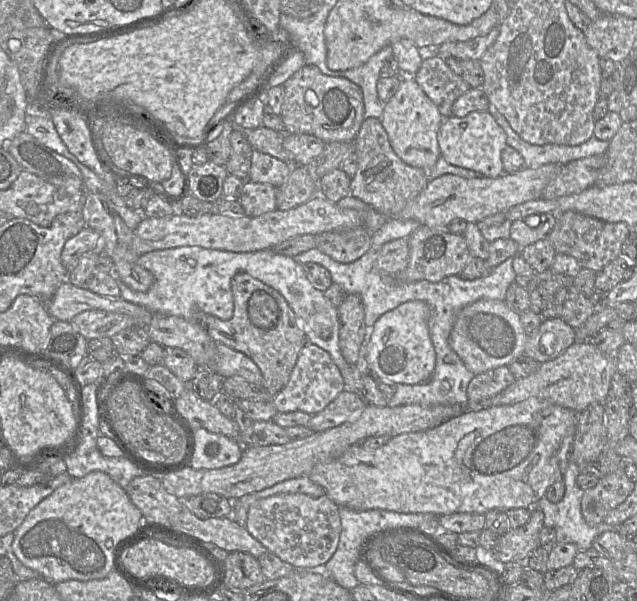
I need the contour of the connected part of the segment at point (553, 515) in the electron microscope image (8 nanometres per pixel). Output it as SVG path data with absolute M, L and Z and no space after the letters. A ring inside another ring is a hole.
M569 461L566 471L563 475L565 491L562 499L556 503L552 503L544 496L536 503L535 507L543 512L543 524L555 530L555 543L573 543L577 550L588 550L592 547L593 540L605 531L617 531L618 526L612 526L605 522L597 525L589 525L582 517L580 510L580 501L583 490L578 487L576 479L579 475L579 466Z

